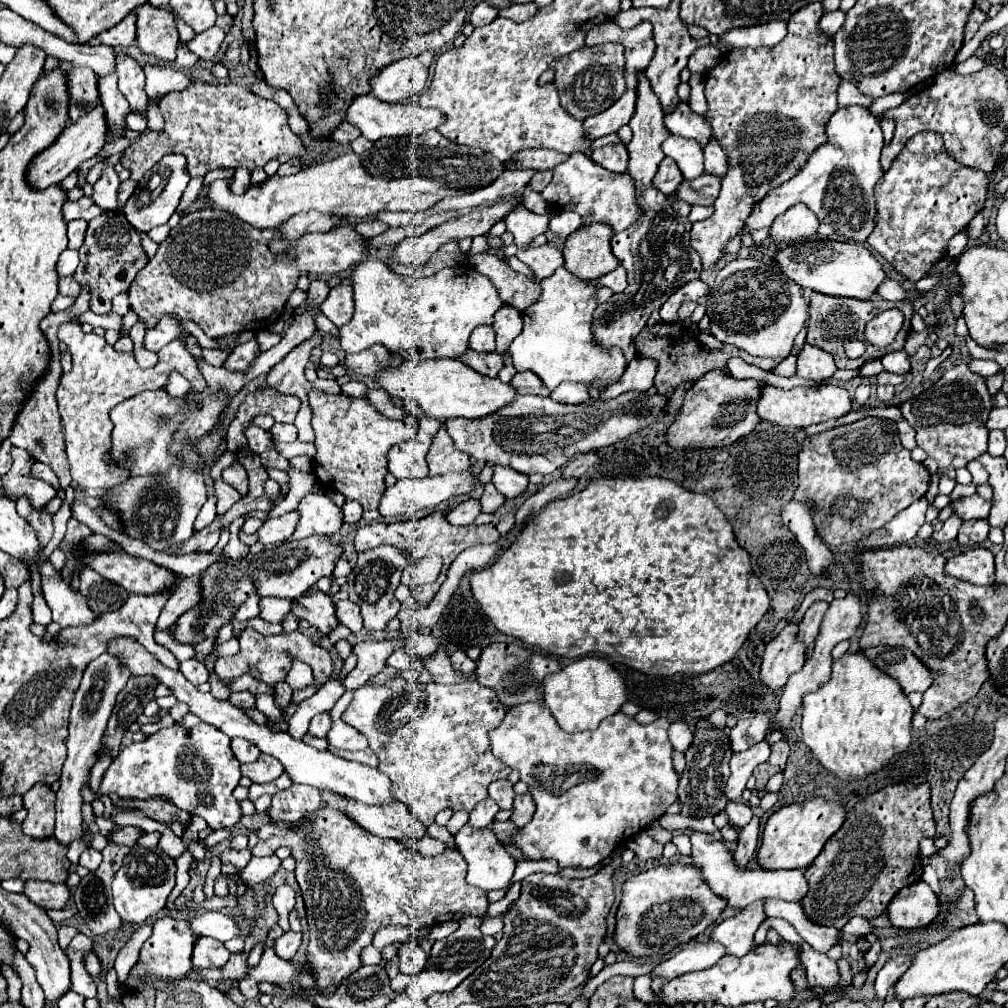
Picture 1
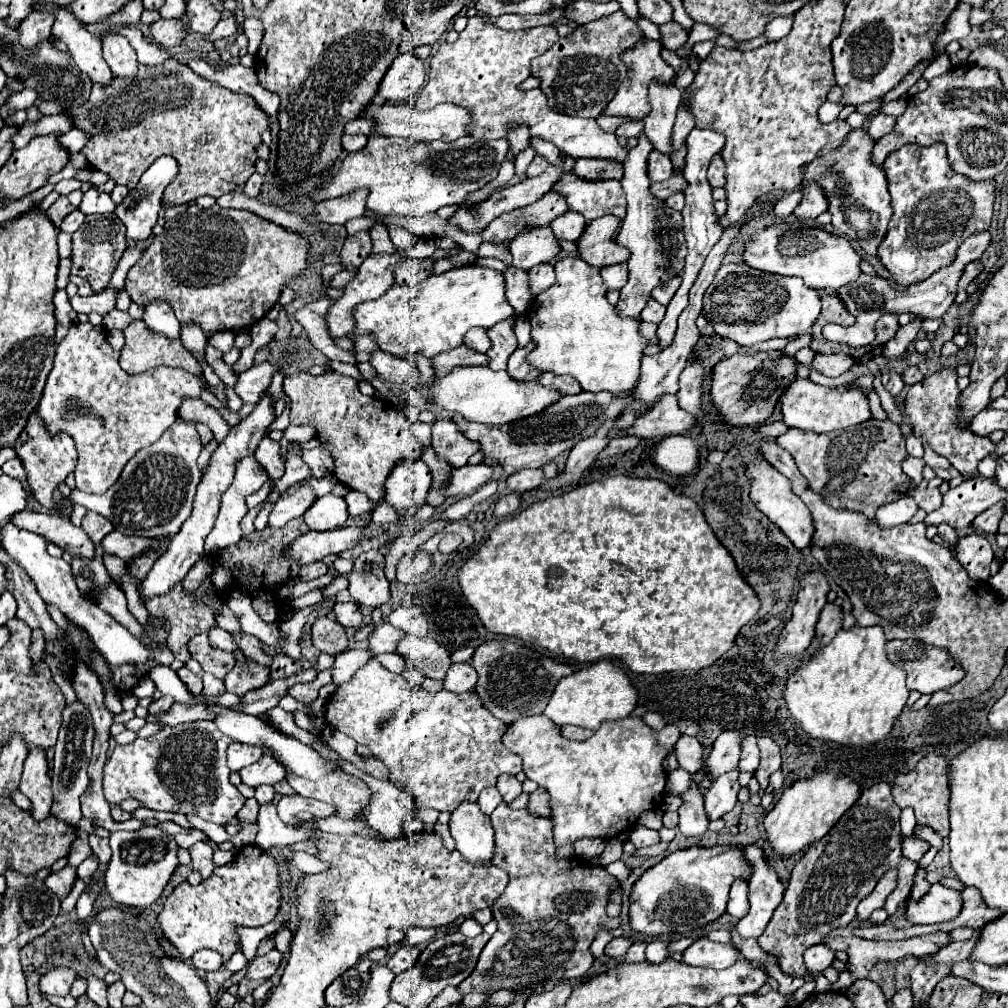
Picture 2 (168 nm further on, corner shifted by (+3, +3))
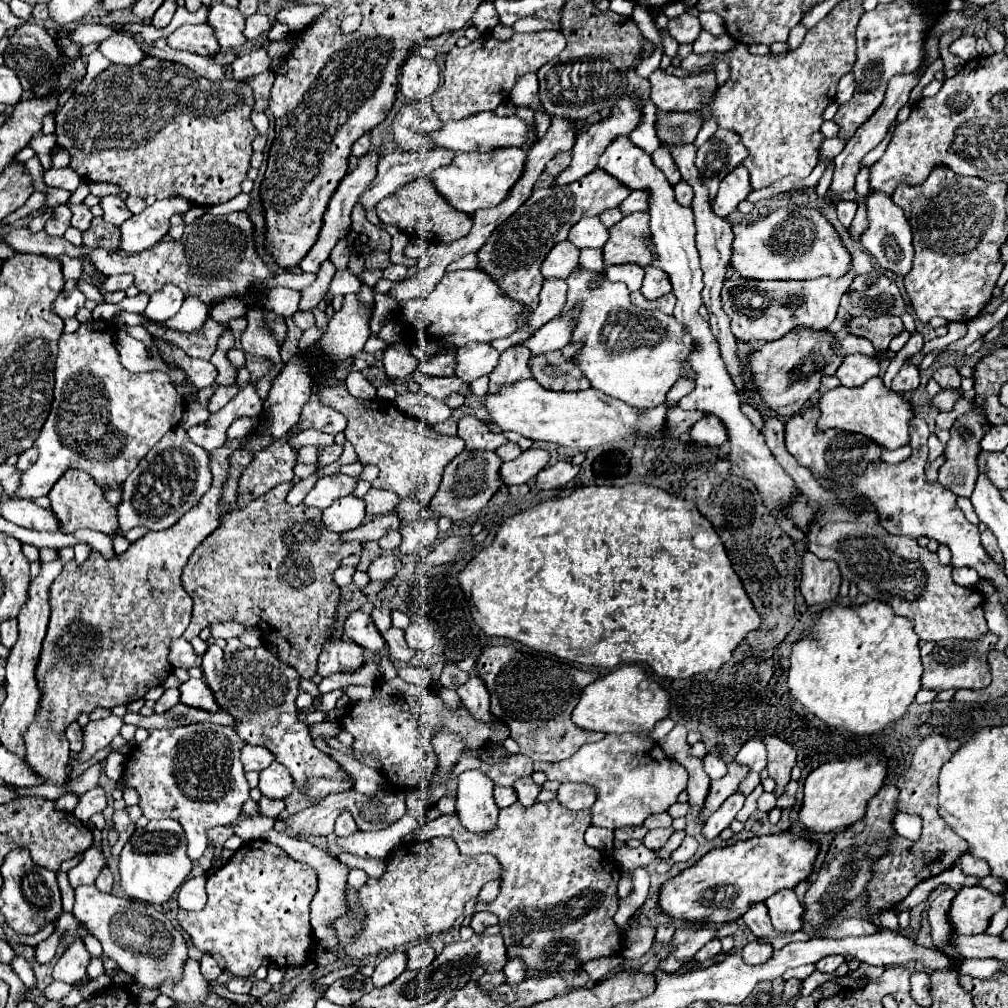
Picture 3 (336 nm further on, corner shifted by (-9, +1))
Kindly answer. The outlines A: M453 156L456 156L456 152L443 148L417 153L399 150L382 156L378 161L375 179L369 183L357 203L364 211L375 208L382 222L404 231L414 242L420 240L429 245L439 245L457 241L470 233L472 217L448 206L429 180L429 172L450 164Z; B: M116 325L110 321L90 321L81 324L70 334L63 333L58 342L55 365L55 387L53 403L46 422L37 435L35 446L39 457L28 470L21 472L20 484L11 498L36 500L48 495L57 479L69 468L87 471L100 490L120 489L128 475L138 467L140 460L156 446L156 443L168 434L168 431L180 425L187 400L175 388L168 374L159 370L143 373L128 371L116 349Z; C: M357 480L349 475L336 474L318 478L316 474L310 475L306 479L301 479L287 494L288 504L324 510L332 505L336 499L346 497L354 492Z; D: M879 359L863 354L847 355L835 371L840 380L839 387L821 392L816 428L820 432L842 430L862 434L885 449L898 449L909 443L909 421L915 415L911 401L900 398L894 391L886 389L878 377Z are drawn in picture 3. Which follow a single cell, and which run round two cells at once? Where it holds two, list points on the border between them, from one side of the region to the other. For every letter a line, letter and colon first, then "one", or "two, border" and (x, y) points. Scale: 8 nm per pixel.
A: two, border (428, 176), (423, 175), (414, 178), (382, 199), (375, 208)
B: one
C: two, border (318, 478), (301, 501), (302, 503)
D: two, border (877, 376), (873, 376), (857, 386), (844, 386), (841, 384)

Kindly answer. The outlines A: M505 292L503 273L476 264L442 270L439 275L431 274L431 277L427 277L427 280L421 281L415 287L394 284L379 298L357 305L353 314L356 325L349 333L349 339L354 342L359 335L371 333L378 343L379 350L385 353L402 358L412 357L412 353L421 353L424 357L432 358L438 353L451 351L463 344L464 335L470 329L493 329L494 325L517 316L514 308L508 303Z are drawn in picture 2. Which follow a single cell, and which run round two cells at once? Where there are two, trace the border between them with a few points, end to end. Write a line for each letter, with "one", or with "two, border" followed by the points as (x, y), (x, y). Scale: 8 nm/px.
A: one

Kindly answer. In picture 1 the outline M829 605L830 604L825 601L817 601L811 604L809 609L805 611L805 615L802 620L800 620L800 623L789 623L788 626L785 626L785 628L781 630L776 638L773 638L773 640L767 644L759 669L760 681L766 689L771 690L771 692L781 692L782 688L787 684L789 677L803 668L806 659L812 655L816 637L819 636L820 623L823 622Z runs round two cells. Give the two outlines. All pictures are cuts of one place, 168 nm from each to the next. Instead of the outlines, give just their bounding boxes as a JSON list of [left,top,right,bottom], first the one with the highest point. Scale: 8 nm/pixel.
[[796,601,829,657],[759,623,806,692]]

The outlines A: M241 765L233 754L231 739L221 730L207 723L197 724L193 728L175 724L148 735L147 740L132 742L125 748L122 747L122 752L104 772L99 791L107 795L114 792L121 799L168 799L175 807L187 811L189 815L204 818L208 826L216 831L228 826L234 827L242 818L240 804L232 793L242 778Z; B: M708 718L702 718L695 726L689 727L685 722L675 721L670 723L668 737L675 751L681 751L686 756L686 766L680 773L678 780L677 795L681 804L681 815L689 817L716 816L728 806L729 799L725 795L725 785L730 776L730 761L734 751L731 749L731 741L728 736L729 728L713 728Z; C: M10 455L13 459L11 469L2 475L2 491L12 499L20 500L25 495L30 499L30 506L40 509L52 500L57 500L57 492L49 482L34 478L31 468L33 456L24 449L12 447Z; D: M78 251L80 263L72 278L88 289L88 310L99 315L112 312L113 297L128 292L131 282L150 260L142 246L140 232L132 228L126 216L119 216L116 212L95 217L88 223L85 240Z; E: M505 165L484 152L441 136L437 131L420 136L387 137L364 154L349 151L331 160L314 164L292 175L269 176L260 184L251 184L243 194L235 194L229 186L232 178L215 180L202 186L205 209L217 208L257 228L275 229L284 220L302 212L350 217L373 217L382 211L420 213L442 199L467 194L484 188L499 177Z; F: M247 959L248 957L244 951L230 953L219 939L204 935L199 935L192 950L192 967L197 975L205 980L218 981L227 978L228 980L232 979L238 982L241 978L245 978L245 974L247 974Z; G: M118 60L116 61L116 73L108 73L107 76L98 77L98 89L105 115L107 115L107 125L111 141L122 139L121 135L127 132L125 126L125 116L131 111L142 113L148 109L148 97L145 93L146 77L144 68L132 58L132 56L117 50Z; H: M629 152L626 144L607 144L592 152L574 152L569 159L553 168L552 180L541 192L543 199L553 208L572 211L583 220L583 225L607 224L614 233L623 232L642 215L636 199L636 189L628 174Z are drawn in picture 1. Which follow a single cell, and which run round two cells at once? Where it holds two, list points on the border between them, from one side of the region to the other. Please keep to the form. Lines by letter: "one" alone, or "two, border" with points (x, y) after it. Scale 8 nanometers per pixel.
A: one
B: two, border (692, 727), (693, 734), (685, 752)
C: one
D: one
E: one
F: two, border (230, 953), (227, 961), (220, 967), (194, 968)
G: two, border (116, 73), (118, 89), (131, 110)
H: two, border (589, 153), (602, 167), (614, 172), (626, 172)

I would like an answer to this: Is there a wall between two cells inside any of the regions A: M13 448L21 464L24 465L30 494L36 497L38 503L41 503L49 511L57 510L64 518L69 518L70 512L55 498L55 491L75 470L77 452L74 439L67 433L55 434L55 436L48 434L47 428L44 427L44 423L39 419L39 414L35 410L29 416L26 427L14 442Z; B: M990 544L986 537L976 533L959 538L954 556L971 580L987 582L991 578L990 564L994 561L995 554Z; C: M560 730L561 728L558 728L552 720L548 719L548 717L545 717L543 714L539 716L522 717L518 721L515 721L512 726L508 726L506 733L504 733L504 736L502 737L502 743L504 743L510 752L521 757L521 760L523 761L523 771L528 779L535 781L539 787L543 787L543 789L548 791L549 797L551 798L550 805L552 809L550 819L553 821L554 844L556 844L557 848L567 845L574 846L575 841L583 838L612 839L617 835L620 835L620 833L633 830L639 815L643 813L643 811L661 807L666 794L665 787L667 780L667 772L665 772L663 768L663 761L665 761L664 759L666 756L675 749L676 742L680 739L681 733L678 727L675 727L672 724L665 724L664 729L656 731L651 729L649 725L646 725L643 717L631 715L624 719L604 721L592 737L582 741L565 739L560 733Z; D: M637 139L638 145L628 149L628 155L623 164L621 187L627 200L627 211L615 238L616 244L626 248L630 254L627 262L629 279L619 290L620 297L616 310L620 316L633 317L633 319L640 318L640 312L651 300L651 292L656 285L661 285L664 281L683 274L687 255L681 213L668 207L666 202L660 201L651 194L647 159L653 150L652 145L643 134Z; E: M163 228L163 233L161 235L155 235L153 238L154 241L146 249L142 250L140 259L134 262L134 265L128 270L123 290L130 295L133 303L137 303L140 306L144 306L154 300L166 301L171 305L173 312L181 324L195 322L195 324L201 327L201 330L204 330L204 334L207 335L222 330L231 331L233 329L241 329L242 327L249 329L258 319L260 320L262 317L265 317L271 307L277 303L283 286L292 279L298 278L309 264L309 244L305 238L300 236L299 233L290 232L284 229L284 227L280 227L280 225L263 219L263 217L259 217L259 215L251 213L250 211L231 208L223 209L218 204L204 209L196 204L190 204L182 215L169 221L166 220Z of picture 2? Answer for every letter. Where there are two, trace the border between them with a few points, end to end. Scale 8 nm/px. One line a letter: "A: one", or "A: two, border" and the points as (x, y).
A: one
B: one
C: one
D: one
E: one

